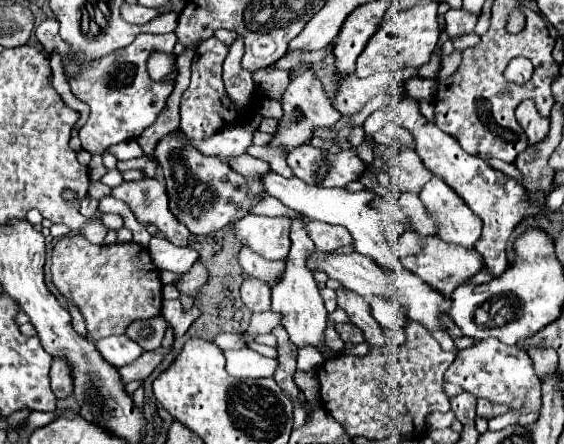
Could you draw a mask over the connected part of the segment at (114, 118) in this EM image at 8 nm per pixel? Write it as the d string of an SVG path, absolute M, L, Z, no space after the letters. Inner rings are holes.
M175 33L165 35L139 35L127 49L115 51L99 61L95 65L85 65L79 75L71 81L71 91L77 99L85 101L91 107L91 117L87 125L79 131L79 139L83 143L83 149L89 153L105 153L111 145L117 145L121 141L137 139L149 125L155 123L159 113L165 107L167 97L173 91L173 83L157 83L151 81L147 75L147 57L151 51L163 51L173 53L177 37ZM119 65L119 67L111 67Z

